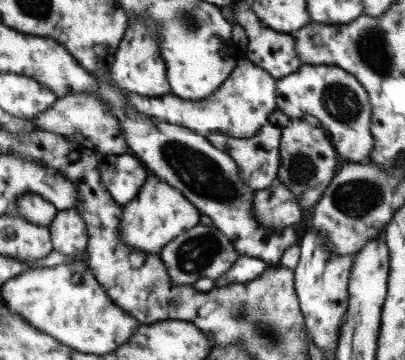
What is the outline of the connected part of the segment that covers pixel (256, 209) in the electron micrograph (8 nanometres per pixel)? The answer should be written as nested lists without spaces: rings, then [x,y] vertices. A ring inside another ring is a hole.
[[[274,184],[254,192],[253,216],[267,229],[281,229],[300,221],[301,207],[292,192]]]

